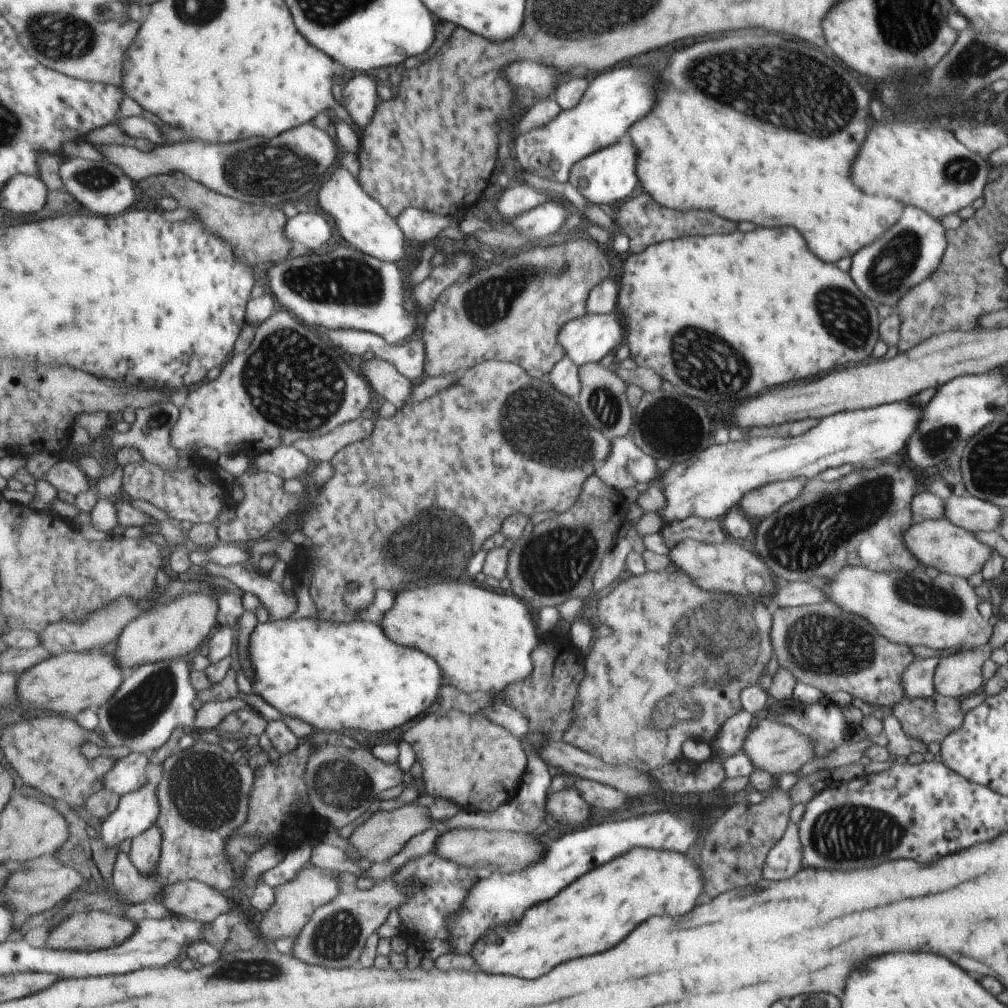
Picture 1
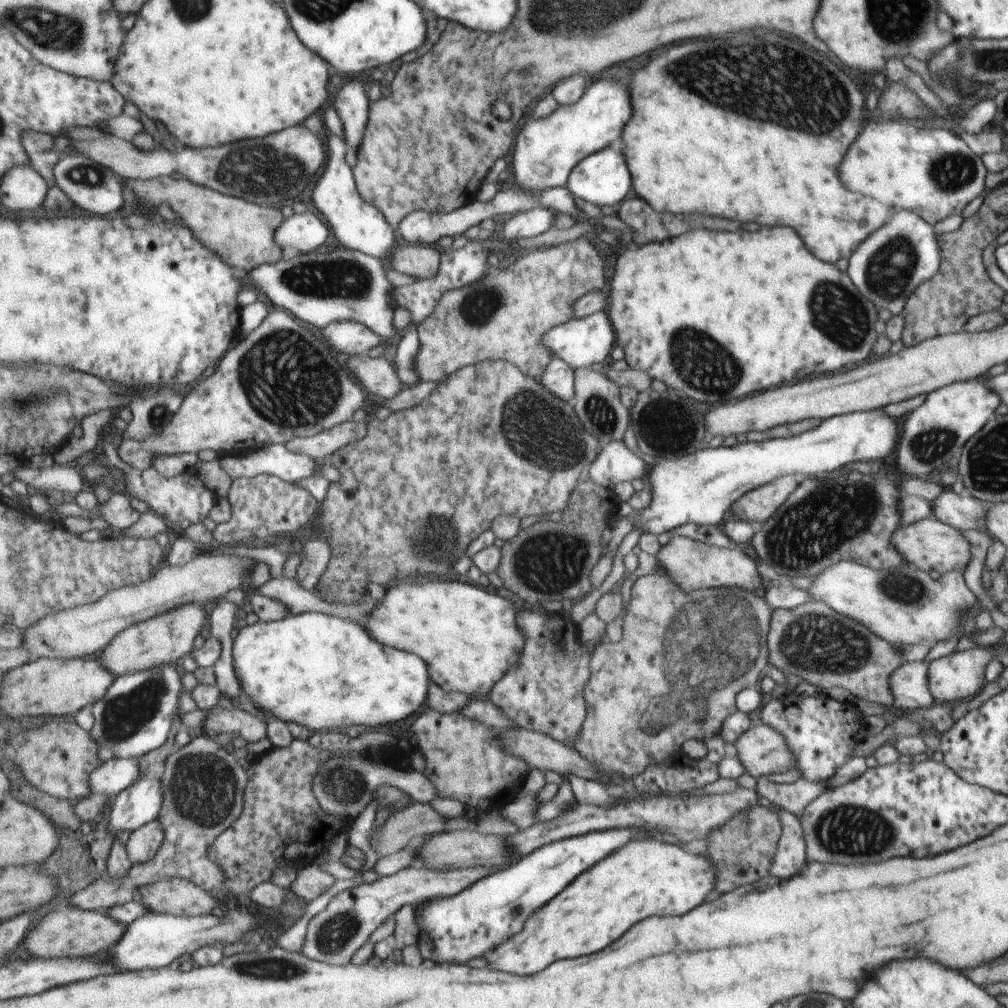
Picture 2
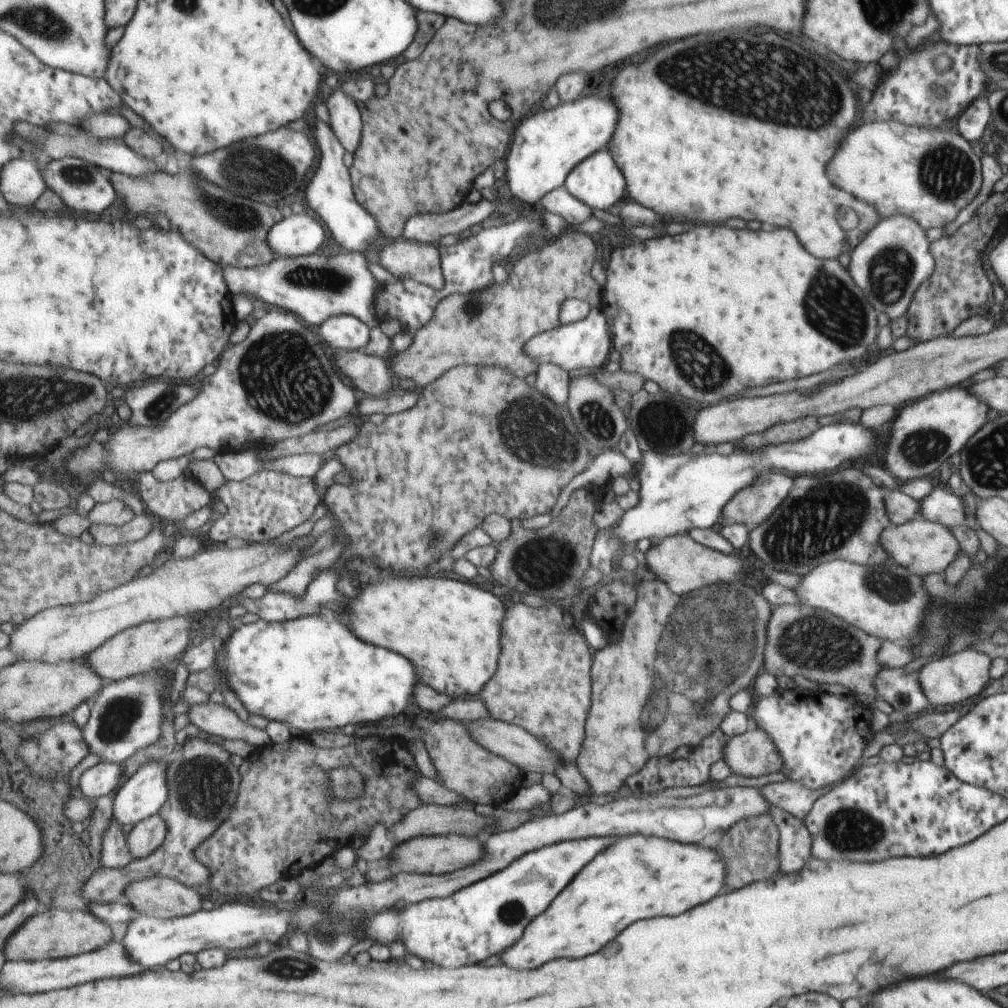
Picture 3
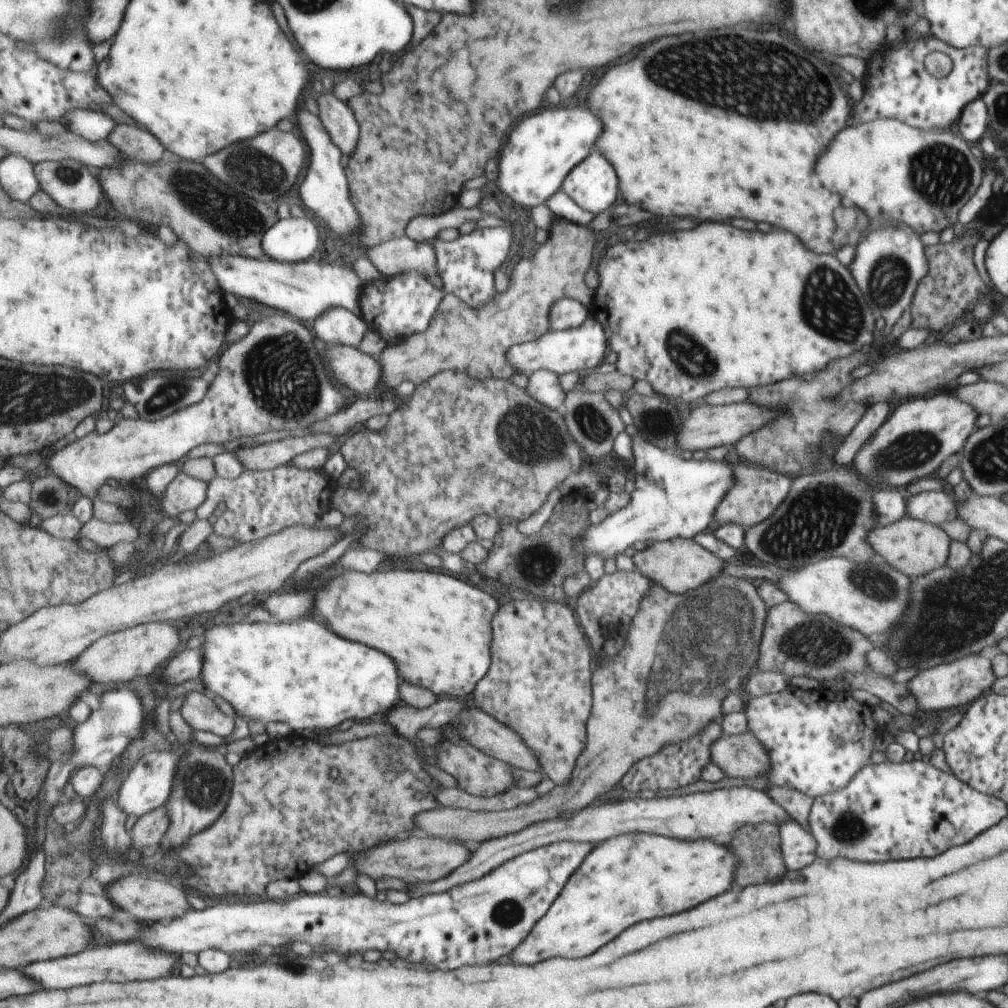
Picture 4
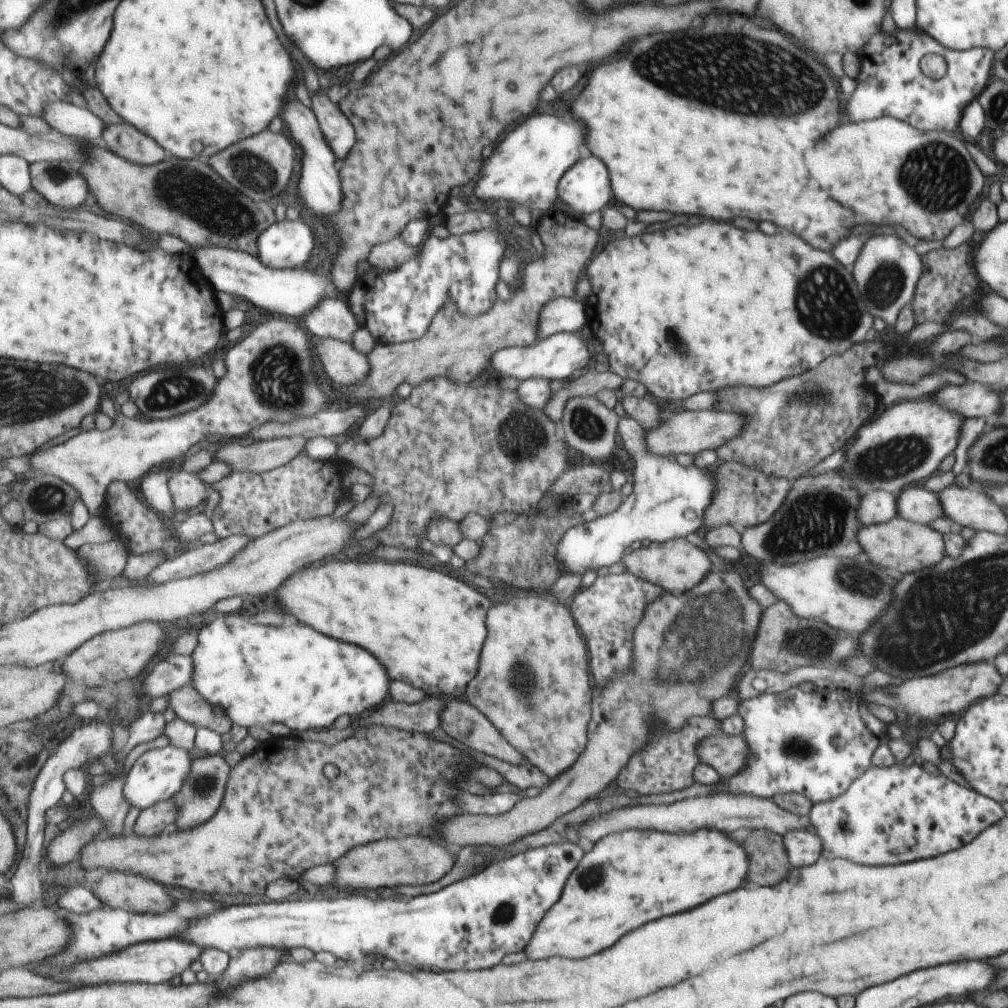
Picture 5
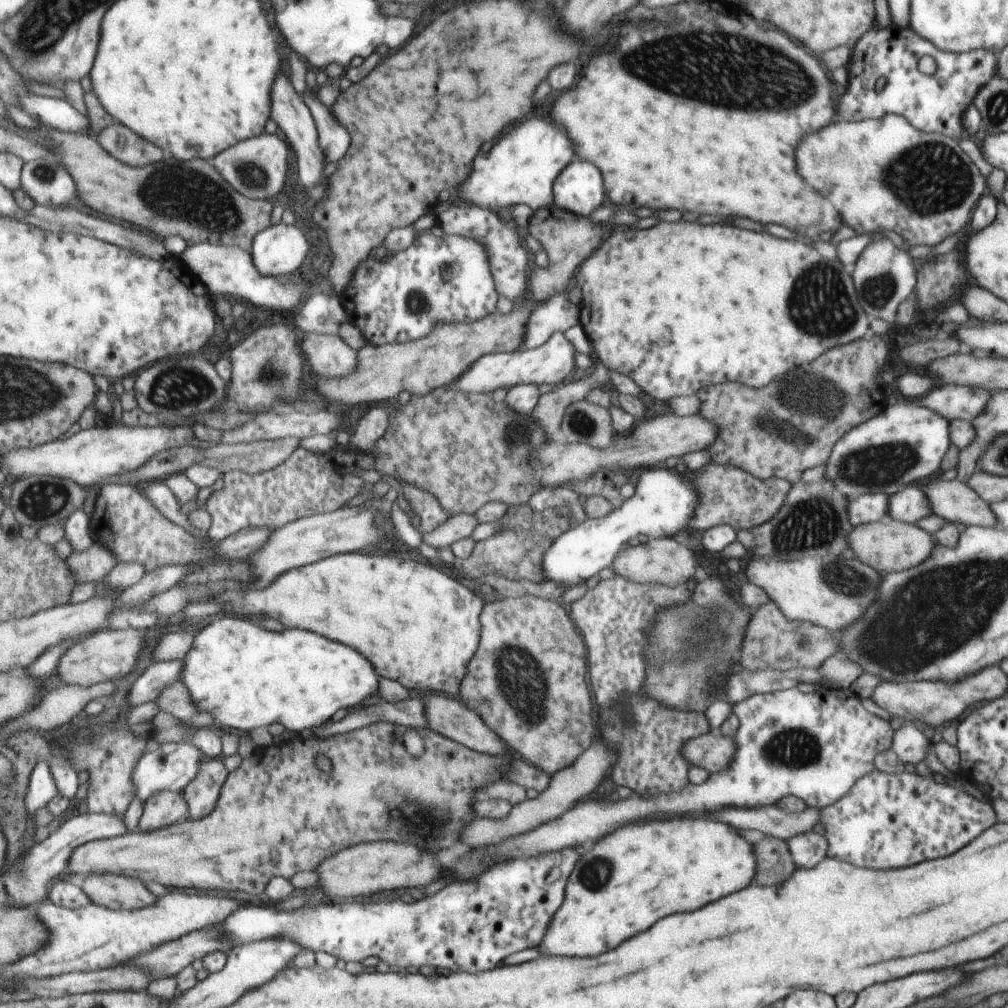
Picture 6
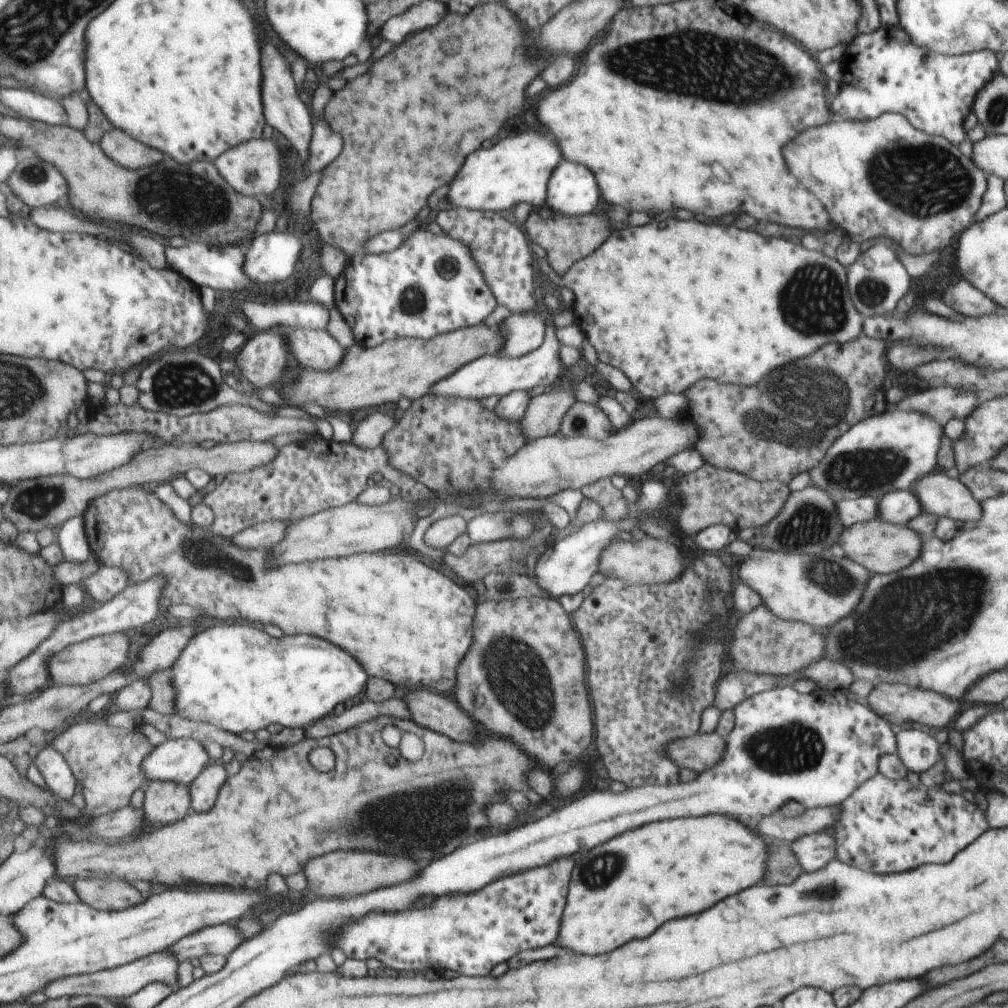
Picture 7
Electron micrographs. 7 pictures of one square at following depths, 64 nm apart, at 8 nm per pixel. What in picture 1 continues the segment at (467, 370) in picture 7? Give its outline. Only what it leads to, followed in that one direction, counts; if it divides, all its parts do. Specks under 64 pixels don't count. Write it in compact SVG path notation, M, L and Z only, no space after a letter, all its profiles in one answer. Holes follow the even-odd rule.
M615 310L610 314L587 314L578 319L568 321L560 328L558 344L564 348L566 358L570 358L576 366L600 362L612 350L616 350L624 340L626 328L622 324L622 316Z

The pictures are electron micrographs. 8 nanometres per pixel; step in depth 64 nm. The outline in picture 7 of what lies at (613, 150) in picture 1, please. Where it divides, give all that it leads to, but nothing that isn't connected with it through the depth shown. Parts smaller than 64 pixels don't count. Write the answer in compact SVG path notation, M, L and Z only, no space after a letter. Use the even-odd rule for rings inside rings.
M564 161L551 176L545 206L567 216L591 214L600 202L597 178L592 172L586 165Z

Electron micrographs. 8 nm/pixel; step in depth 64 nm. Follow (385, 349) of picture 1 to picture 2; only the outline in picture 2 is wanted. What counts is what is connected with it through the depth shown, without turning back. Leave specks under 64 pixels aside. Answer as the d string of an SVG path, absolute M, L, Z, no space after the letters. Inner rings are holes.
M344 320L344 322L332 322L330 326L324 328L328 340L342 352L348 354L364 355L368 350L380 344L381 338L366 328L360 322L354 320ZM409 324L402 332L402 338L396 346L396 356L394 356L396 368L399 369L400 382L404 387L412 386L420 381L416 374L416 368L414 368L418 348L420 348L420 341L418 340L417 326Z

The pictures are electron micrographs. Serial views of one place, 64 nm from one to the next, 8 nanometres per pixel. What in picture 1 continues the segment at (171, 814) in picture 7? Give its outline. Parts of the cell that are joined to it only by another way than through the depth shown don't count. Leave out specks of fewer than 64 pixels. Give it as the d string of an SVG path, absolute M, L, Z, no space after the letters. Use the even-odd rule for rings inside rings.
M154 825L142 836L134 838L129 855L132 862L140 869L146 877L156 872L158 864L162 862L165 836L160 826Z

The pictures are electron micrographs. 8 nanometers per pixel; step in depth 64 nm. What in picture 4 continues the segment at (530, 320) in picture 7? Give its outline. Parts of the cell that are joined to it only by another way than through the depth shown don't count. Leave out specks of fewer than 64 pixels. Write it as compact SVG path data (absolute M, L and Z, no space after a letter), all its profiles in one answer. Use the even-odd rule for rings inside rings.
M560 298L550 306L550 328L548 331L556 332L568 330L568 328L578 328L586 322L591 312L591 309L576 299Z

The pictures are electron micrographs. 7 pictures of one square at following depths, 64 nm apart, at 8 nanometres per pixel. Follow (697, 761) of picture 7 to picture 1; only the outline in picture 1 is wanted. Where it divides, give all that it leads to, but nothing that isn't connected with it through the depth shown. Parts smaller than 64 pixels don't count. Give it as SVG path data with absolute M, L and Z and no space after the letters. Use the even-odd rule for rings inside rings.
M762 718L756 724L756 728L751 728L748 736L744 738L742 749L746 752L746 756L752 760L755 770L764 770L771 775L794 773L814 758L812 738L808 738L806 734L800 734L798 730L794 730L786 724L778 724L768 718Z

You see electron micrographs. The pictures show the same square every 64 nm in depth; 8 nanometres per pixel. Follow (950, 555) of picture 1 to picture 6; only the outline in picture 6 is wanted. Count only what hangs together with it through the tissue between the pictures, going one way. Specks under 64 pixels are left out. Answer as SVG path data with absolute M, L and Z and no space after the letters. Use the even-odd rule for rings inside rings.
M887 519L884 521L870 522L866 524L858 524L854 530L848 534L848 546L852 546L852 550L856 560L862 560L864 564L870 564L870 568L875 568L876 572L895 573L918 566L924 563L932 556L932 550L936 547L937 538L924 532L922 528L918 528L915 524L908 524L905 522L898 522L897 520Z

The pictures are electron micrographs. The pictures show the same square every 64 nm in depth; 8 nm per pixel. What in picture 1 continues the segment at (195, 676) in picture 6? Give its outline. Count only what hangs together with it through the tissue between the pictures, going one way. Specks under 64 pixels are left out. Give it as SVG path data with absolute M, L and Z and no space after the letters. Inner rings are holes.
M319 616L260 622L252 634L252 662L256 676L251 679L254 693L278 709L284 716L292 716L311 724L315 731L363 730L380 734L405 726L424 714L439 700L444 686L444 673L434 658L416 648L406 648L392 642L380 624L350 620L322 620Z

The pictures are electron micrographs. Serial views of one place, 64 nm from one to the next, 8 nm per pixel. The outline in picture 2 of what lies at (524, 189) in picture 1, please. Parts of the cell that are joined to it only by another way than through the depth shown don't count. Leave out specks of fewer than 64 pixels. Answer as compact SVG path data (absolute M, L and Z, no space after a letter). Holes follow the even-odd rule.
M512 188L512 190L499 191L496 196L490 201L478 201L468 202L464 204L462 208L457 208L455 211L448 213L431 213L426 211L414 211L410 212L402 222L400 222L400 232L402 232L402 238L406 243L420 244L420 245L432 245L437 246L438 240L442 236L462 236L468 228L478 225L482 220L486 218L494 218L499 214L514 215L522 211L529 211L530 209L540 207L540 197L536 192L526 192L522 188Z

